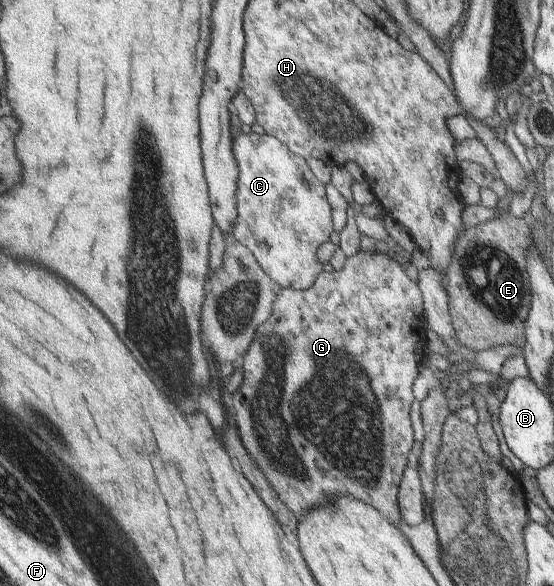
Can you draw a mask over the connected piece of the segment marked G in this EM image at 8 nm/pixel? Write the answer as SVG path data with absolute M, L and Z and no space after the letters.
M362 252L346 257L344 266L338 271L319 273L318 280L306 290L281 288L272 305L270 319L261 325L255 332L253 343L249 351L240 360L242 370L242 384L231 396L234 425L245 451L249 457L255 459L253 463L263 473L263 477L270 483L281 503L293 515L300 516L311 508L328 504L337 494L351 495L367 505L372 505L384 518L393 525L402 519L399 513L398 493L402 485L402 477L412 465L411 453L417 453L418 444L411 429L409 409L411 403L417 401L413 397L413 381L419 375L419 344L425 346L424 335L428 332L423 319L423 295L417 287L417 281L407 277L407 269L399 265L394 256L378 252Z

